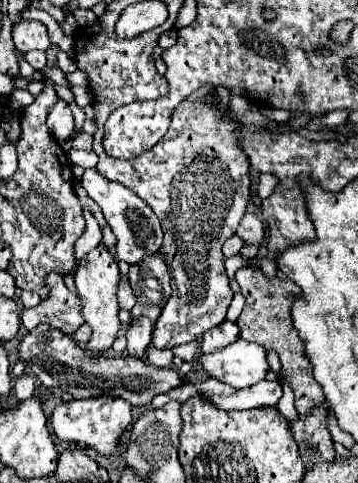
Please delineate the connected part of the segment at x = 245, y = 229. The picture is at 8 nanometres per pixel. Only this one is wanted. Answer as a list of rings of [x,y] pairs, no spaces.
[[[246,213],[238,225],[236,235],[240,235],[244,239],[244,243],[258,245],[264,239],[264,225],[254,213]]]

